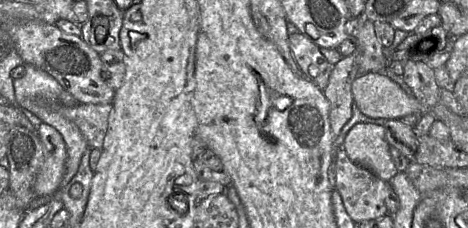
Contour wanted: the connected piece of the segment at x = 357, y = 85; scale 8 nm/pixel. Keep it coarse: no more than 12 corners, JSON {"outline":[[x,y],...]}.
{"outline":[[384,73],[352,83],[360,111],[370,118],[401,119],[429,113]]}

